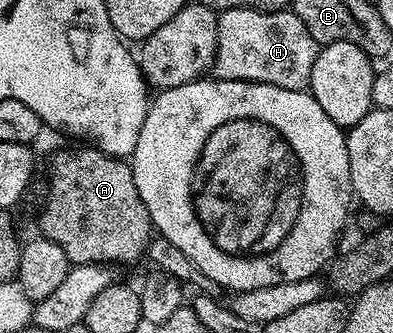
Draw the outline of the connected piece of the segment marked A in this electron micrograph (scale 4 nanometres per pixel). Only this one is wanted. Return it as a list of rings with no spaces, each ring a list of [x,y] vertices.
[[[77,146],[77,150],[60,150],[52,158],[52,179],[40,210],[39,233],[54,240],[72,266],[143,259],[154,227],[142,196],[138,196],[131,165],[95,146]]]

